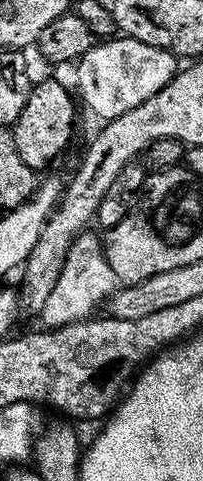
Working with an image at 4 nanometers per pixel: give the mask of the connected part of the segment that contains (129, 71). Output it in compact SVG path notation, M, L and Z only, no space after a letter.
M112 36L91 46L89 52L85 52L74 67L74 70L76 69L75 82L79 85L80 95L78 94L78 97L81 102L81 97L83 97L84 104L97 117L103 118L99 120L116 118L125 112L129 112L129 108L137 108L137 104L145 104L145 100L149 100L149 96L161 92L161 88L165 88L165 84L169 84L177 73L175 62L177 63L176 55L169 50L158 50L155 46L145 44L136 38Z

